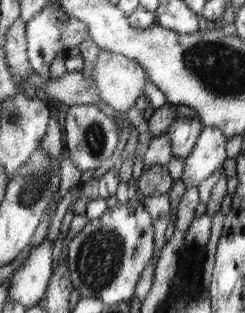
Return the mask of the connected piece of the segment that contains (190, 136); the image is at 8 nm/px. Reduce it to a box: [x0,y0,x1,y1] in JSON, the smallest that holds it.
[166,117,203,160]

